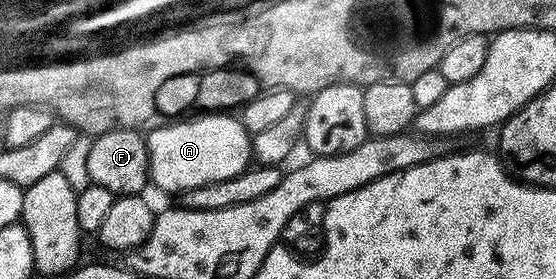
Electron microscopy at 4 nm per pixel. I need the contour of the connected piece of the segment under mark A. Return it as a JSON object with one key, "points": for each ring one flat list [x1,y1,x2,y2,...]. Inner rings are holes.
{"points":[[199,114,196,120,183,118,178,122,164,123,146,133,147,153,151,163,149,177,152,185,156,184,163,192,182,193,188,188,205,186,209,182,221,182,247,171,252,163,251,136,243,129,243,123,231,114]]}

